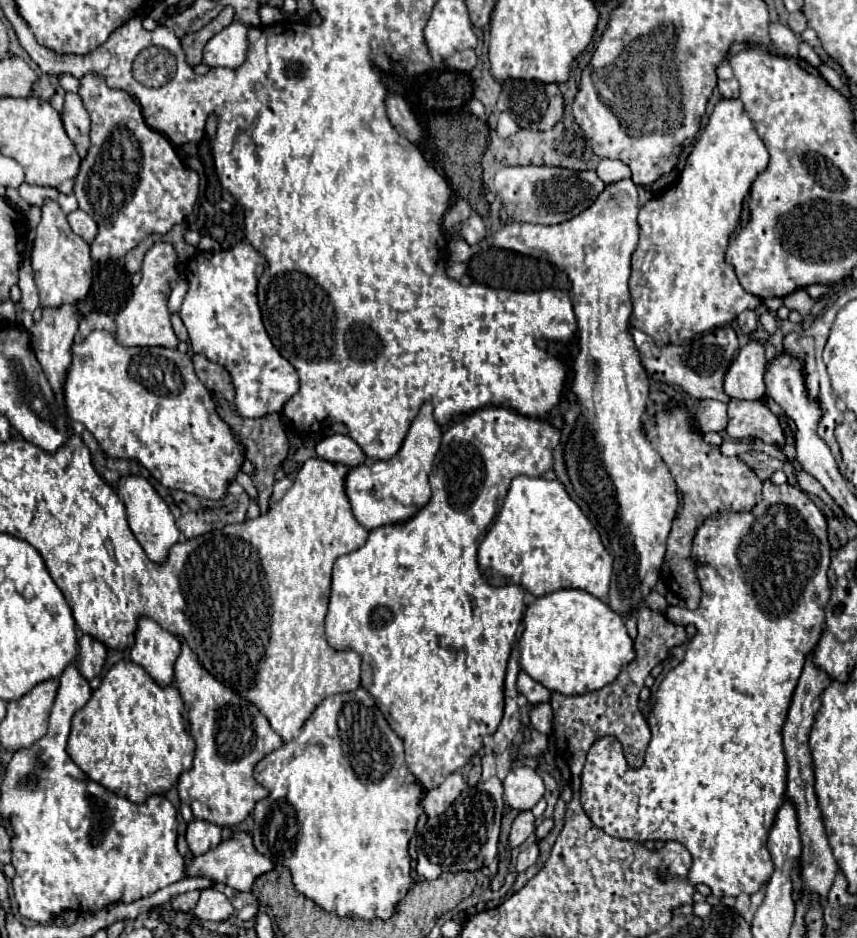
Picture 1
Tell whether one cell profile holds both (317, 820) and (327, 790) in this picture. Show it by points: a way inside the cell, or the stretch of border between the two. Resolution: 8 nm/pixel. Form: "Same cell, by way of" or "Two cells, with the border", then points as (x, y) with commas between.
Same cell, by way of (316, 819)

